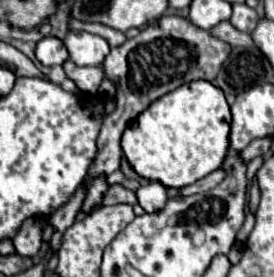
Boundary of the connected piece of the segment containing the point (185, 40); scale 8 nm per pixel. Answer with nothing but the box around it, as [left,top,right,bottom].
[50,17,230,253]

